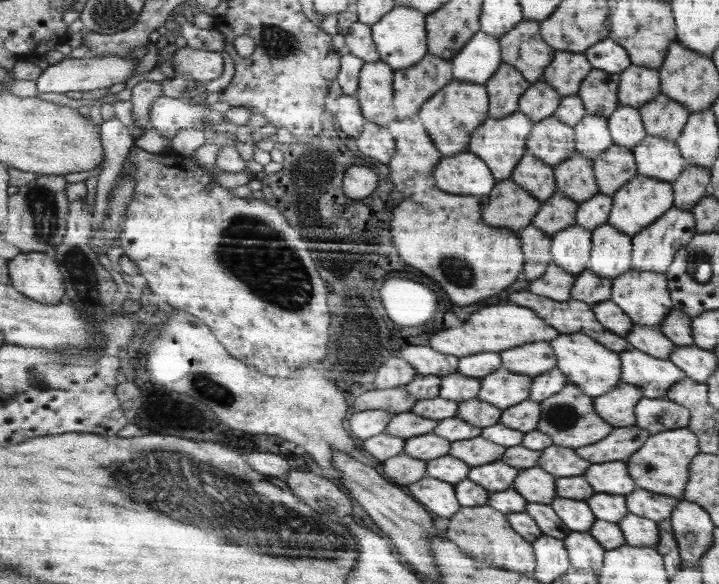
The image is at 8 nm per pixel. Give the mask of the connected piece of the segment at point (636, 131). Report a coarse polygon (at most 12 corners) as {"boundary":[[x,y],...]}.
{"boundary":[[620,106],[607,119],[613,142],[633,149],[646,138],[640,110]]}

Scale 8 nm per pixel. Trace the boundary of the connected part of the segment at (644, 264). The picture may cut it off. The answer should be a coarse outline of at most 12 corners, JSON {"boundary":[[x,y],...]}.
{"boundary":[[675,206],[632,238],[632,270],[665,274],[697,234]]}

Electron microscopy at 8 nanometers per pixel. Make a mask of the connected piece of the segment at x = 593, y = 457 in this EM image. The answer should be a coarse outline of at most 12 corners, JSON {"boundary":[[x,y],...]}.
{"boundary":[[638,426],[614,428],[606,440],[578,448],[592,464],[628,458],[648,438]]}

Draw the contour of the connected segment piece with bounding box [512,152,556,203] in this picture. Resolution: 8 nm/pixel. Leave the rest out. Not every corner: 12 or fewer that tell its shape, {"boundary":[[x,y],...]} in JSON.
{"boundary":[[526,152],[512,178],[539,201],[554,195],[552,166]]}

